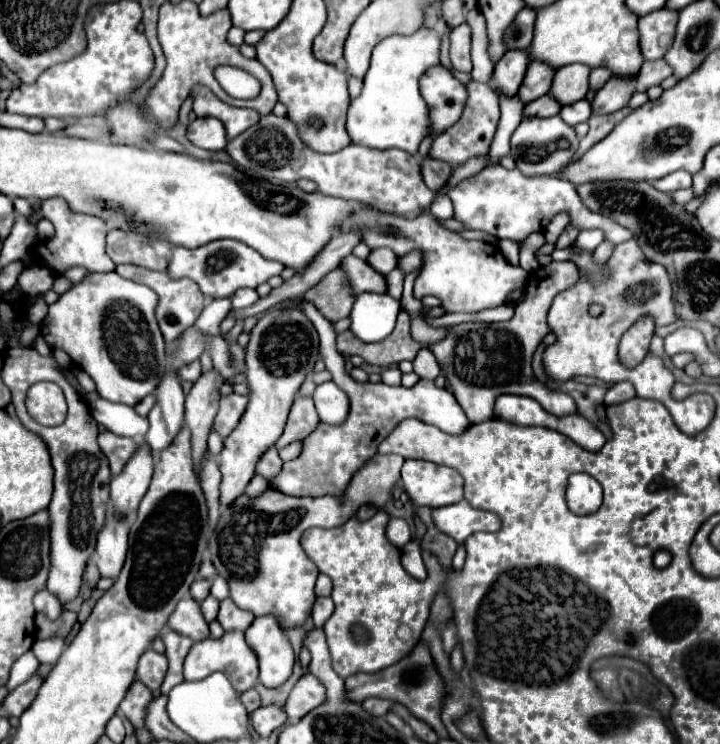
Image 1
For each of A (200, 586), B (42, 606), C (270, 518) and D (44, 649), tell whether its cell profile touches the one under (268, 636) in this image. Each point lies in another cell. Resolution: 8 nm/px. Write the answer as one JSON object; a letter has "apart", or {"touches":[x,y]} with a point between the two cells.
{"A":"apart","B":"apart","C":{"touches":[275,618]},"D":"apart"}

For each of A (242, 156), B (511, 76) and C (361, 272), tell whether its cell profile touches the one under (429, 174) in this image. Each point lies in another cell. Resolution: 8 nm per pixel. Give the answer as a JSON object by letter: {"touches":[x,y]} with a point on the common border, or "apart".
{"A":{"touches":[422,178]},"B":"apart","C":"apart"}

